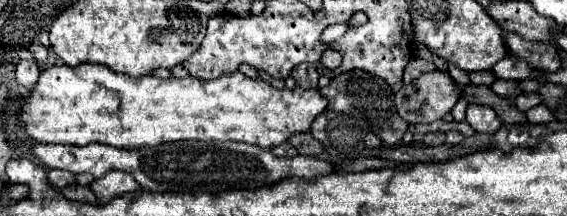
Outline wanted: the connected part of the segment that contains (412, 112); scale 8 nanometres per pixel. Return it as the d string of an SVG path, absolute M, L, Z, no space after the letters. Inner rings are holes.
M426 72L396 92L396 110L410 124L428 124L442 120L458 102L458 94L460 90L448 74Z

